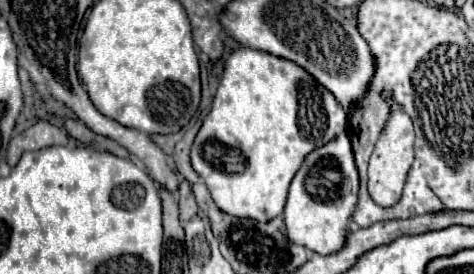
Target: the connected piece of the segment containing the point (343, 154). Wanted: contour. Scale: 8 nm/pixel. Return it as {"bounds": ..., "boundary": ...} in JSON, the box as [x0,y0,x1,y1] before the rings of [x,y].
{"bounds":[284,133,358,253],"boundary":[[[340,133],[334,141],[314,149],[294,175],[284,207],[286,235],[296,245],[302,245],[314,253],[336,253],[338,249],[342,249],[342,241],[346,241],[348,223],[356,205],[358,169],[354,165],[354,153],[348,135]]]}

